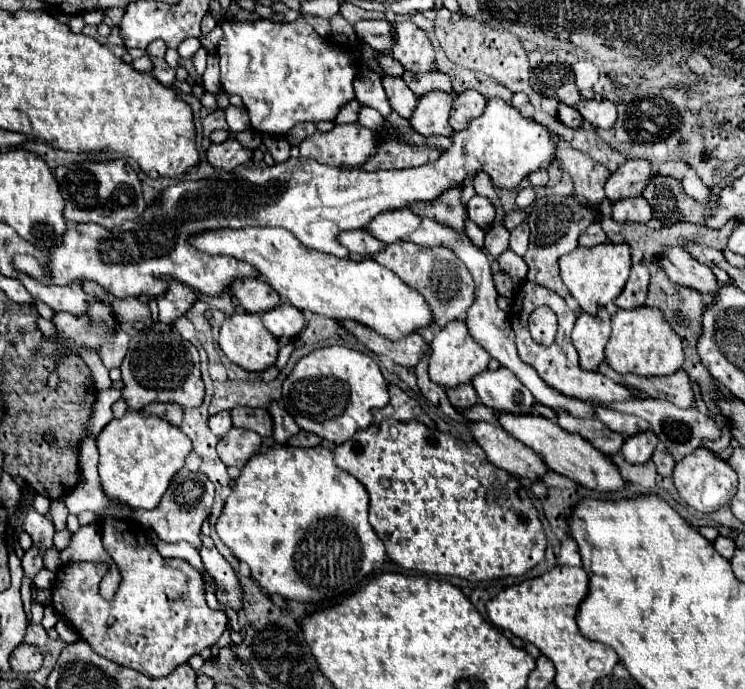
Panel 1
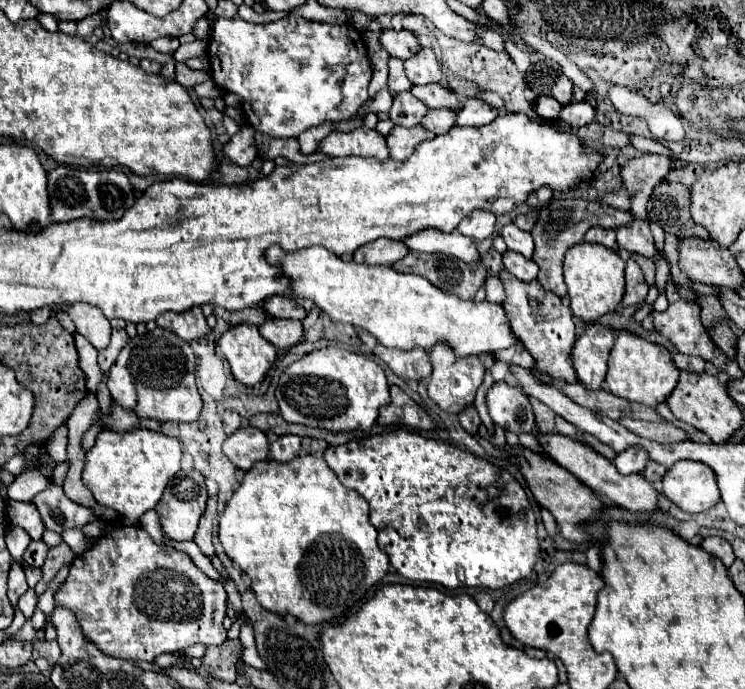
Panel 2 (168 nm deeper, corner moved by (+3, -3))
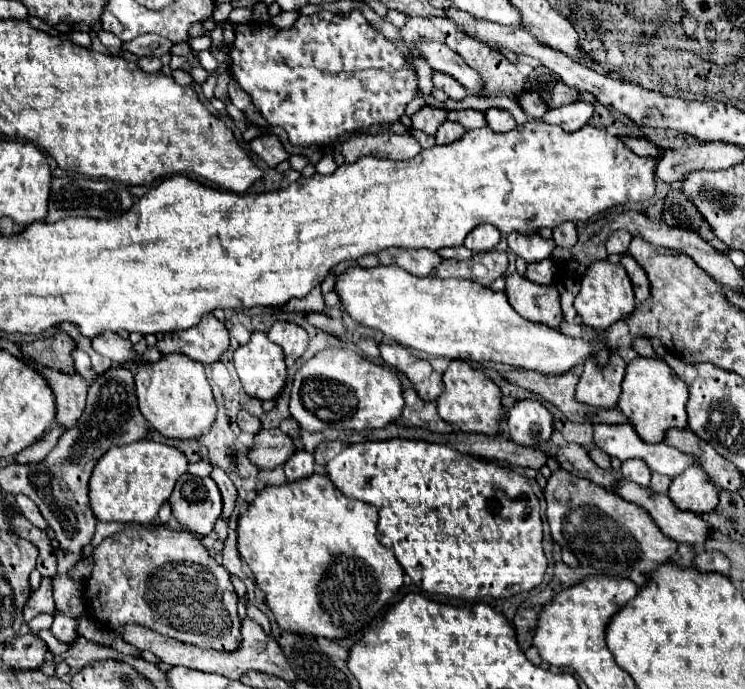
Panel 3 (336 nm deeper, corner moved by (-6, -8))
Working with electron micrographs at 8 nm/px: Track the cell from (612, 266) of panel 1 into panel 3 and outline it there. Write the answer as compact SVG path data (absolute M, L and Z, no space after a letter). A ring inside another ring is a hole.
M607 260L591 264L591 268L585 272L581 280L581 290L575 298L575 310L585 326L597 330L607 330L617 320L627 318L635 310L635 296L625 268L621 268L621 264L611 264Z

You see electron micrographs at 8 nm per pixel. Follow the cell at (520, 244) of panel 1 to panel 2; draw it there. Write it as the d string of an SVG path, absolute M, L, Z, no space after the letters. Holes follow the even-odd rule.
M510 223L510 225L504 225L502 237L504 237L510 251L516 251L516 253L520 253L524 257L532 257L534 241L532 241L532 235L528 231L516 229L514 223Z

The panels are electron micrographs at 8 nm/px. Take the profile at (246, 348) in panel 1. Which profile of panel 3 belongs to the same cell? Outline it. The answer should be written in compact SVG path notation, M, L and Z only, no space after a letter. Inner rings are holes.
M253 332L251 334L251 340L245 346L239 346L235 350L233 364L235 364L237 376L241 380L241 386L243 386L243 390L249 396L253 396L257 400L273 400L273 398L277 398L283 392L285 380L287 380L285 356L283 356L281 348L267 338L267 334Z

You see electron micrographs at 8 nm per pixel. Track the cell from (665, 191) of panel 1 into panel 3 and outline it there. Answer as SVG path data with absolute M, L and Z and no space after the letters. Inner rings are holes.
M673 190L669 192L667 200L665 200L665 208L663 208L663 220L669 226L679 226L679 228L689 228L693 232L697 232L703 240L707 240L709 244L713 244L713 248L717 248L719 252L729 252L729 246L723 244L711 230L711 226L707 224L707 220L699 214L699 210L683 196L683 192Z

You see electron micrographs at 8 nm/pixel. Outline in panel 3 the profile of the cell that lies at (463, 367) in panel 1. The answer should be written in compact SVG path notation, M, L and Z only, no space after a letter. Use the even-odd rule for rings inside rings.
M453 360L445 370L443 382L445 382L445 392L437 398L439 416L449 424L455 424L463 432L497 436L499 422L503 418L499 386L491 382L481 370L473 370L467 362L457 362L457 360Z

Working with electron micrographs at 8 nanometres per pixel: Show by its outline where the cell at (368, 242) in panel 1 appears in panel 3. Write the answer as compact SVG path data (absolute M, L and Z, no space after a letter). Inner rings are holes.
M389 248L385 252L379 252L377 256L363 256L357 260L357 266L361 268L373 268L381 264L397 264L411 272L413 276L433 276L435 268L443 262L443 258L437 252L429 250L413 250L405 252L403 248Z

